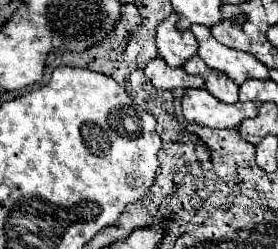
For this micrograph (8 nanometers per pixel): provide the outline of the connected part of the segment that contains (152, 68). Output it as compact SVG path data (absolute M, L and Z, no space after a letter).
M155 58L145 66L145 76L159 90L175 88L201 88L205 82L201 76L191 76L183 68L169 68L163 58Z

